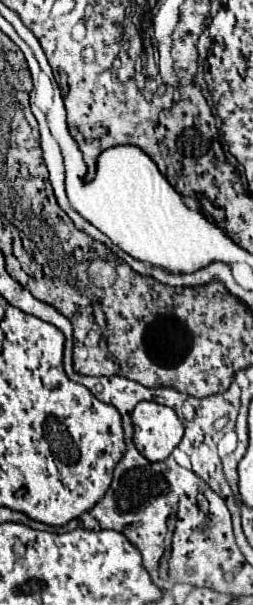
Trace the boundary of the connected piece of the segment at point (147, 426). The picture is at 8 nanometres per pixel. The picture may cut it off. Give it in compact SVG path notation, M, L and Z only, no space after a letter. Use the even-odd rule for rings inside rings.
M141 401L133 415L133 441L149 461L165 461L183 437L183 425L171 407Z

